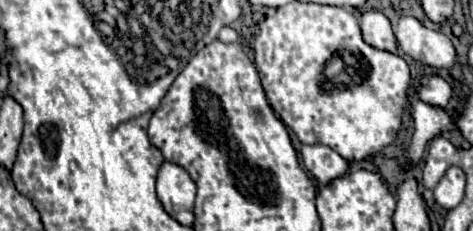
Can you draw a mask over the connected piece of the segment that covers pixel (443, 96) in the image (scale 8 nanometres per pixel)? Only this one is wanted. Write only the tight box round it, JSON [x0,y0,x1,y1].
[420,76,452,108]

